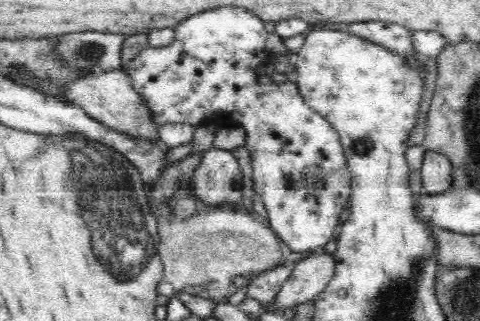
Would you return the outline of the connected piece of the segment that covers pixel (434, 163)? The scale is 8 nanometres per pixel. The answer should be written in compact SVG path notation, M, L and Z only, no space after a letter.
M426 150L420 169L423 185L419 196L425 198L426 195L438 194L452 187L452 168L453 164L447 156Z

